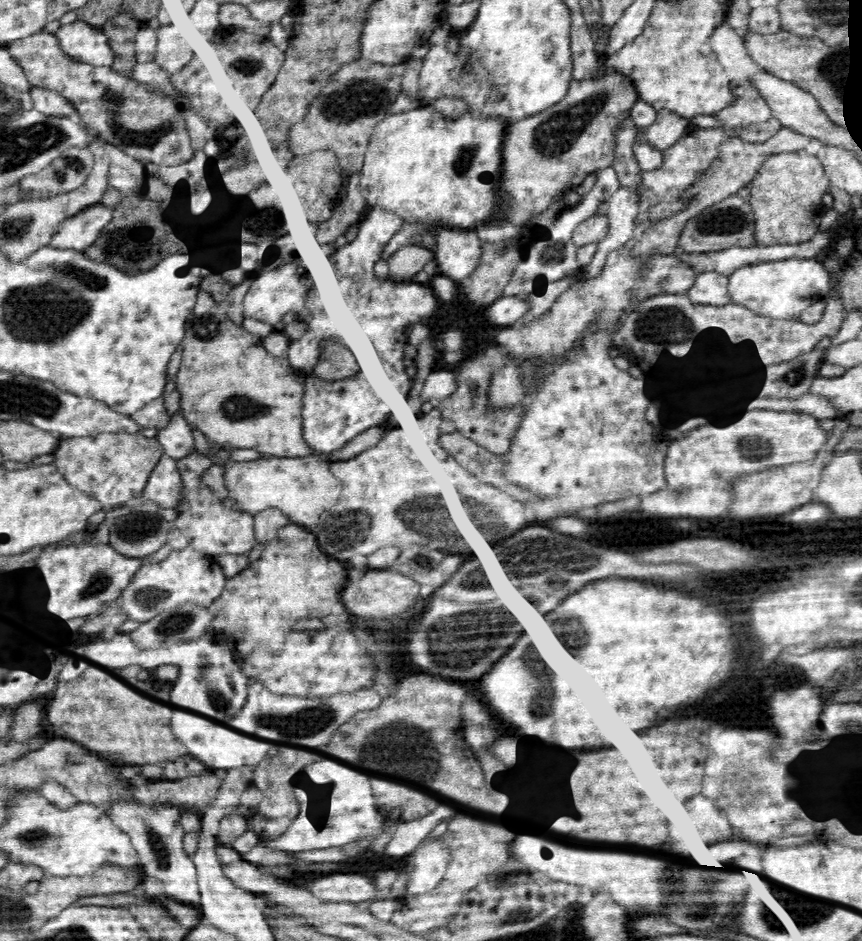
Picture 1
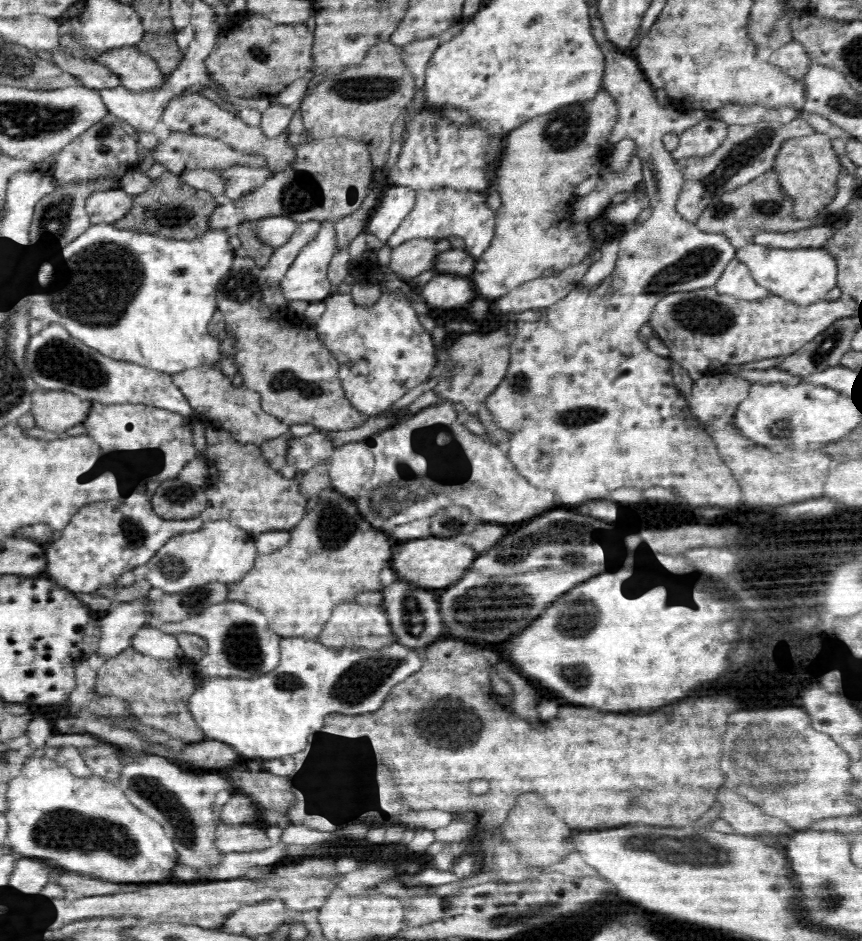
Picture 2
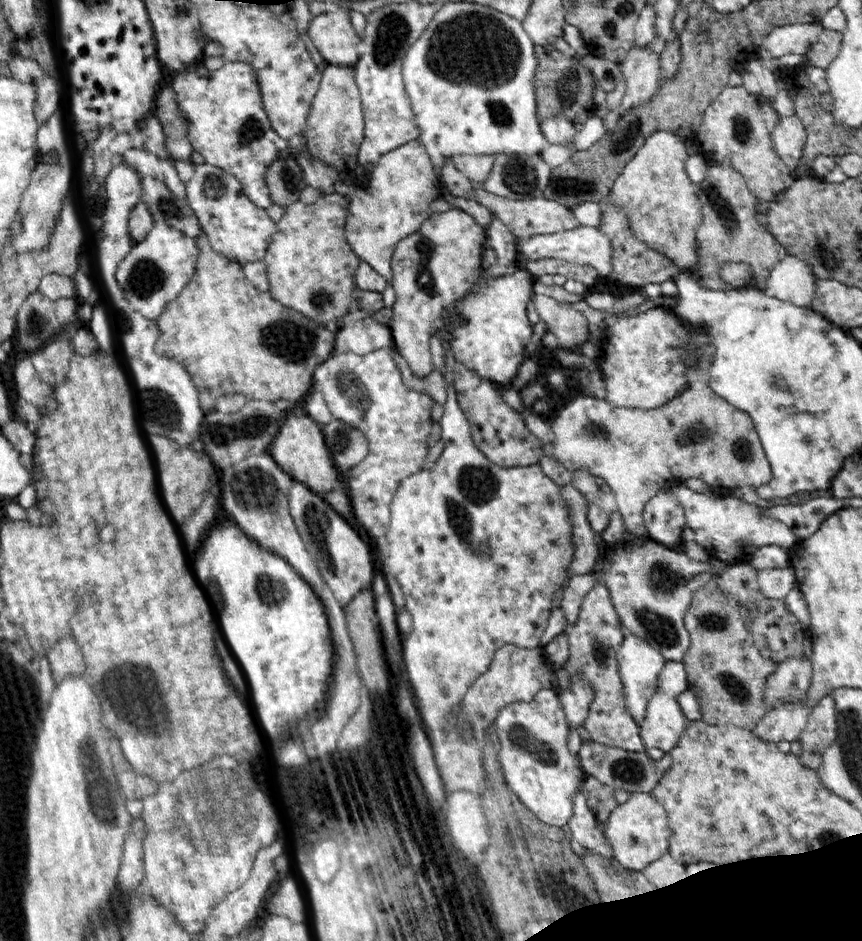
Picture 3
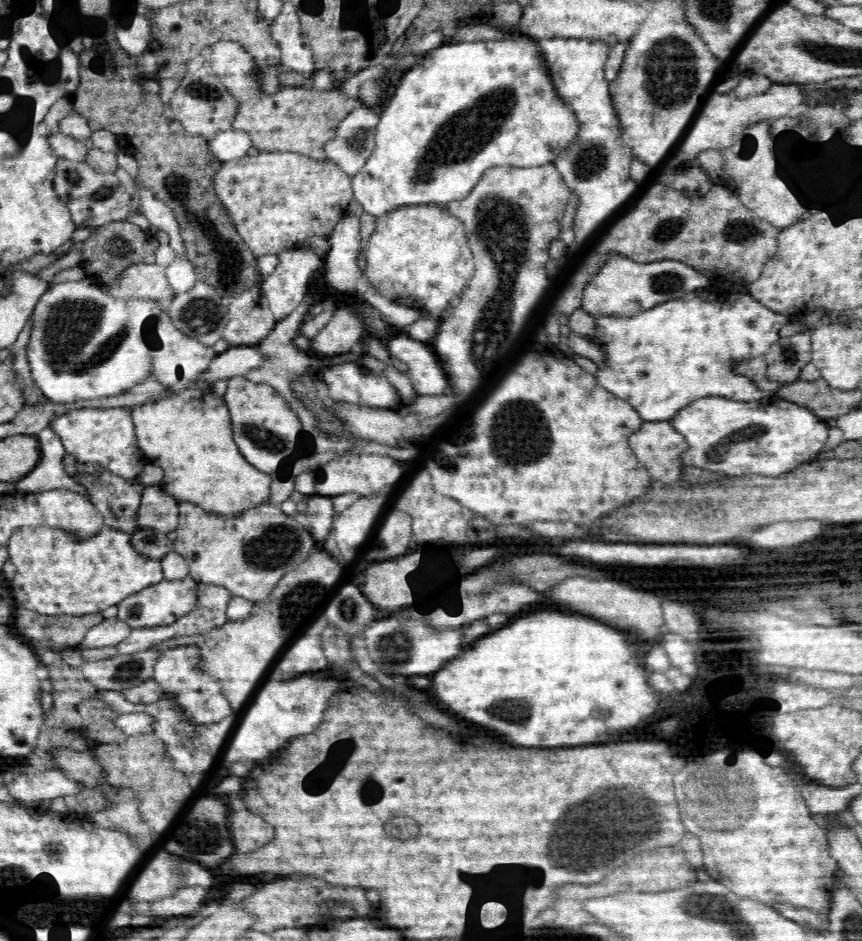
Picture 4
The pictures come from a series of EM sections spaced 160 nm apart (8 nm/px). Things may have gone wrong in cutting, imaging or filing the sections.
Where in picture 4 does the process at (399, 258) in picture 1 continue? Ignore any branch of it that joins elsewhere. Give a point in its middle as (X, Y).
(346, 329)

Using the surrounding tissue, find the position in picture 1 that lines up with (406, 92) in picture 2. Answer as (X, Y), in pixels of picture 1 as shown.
(385, 103)

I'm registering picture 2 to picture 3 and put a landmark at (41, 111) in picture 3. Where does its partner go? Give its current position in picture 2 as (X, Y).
(50, 746)

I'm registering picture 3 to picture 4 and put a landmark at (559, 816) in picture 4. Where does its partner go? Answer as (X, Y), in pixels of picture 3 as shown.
(153, 660)

